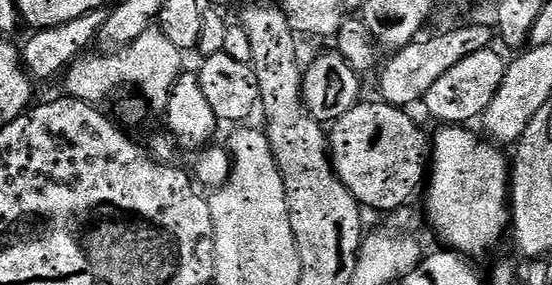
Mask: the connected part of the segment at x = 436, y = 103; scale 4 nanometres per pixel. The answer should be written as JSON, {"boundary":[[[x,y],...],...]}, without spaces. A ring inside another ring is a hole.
{"boundary":[[[497,49],[471,53],[471,57],[463,57],[455,69],[447,69],[431,89],[427,89],[423,107],[429,110],[429,115],[441,125],[469,125],[472,119],[480,120],[485,110],[491,105],[495,93],[503,85],[506,60],[501,60]]]}

